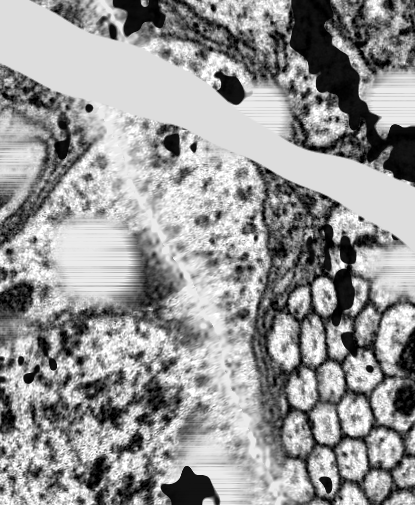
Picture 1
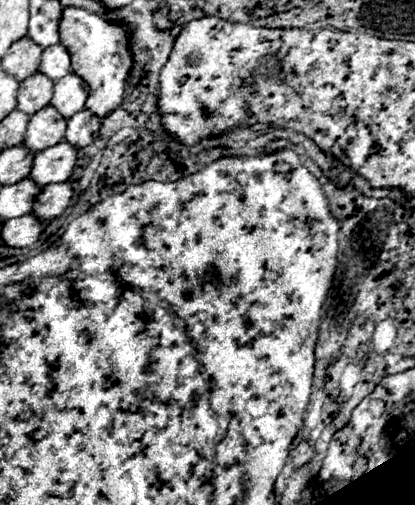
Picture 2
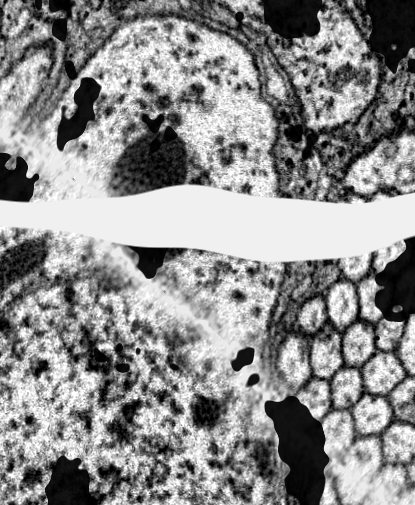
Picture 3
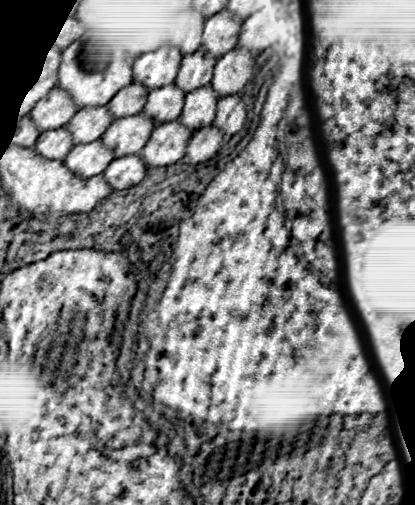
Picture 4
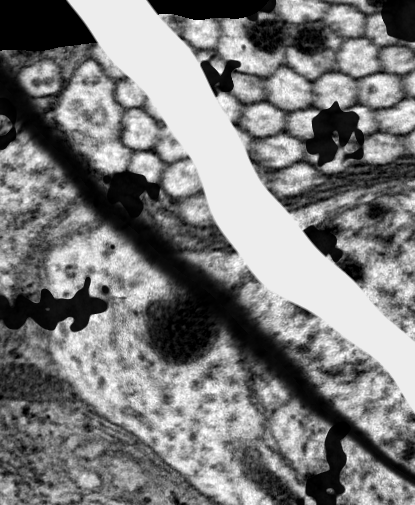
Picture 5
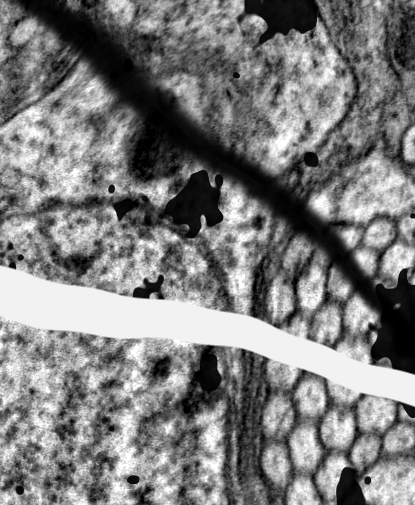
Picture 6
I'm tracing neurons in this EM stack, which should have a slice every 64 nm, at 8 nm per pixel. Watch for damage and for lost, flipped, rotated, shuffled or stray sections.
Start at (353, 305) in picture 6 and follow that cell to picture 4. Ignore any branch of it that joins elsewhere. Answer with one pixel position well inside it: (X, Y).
(162, 65)

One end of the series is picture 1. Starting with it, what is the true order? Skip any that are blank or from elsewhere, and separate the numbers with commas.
1, 3, 5, 6, 2, 4

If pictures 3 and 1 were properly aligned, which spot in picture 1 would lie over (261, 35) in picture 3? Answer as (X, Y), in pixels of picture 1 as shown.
(254, 55)

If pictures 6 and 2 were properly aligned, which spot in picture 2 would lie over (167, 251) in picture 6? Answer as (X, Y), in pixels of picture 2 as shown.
(118, 306)

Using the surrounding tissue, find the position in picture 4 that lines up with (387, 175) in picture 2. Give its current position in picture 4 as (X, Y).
(162, 480)

